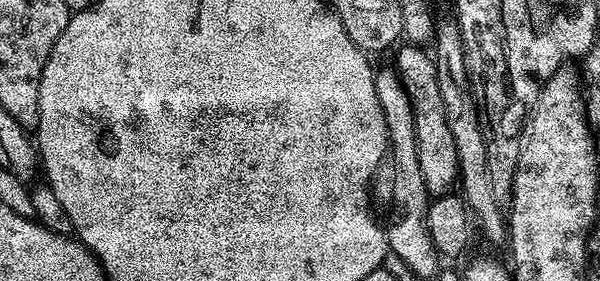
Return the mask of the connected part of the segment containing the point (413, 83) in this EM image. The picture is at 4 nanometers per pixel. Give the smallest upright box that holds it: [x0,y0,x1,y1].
[394,44,458,195]

